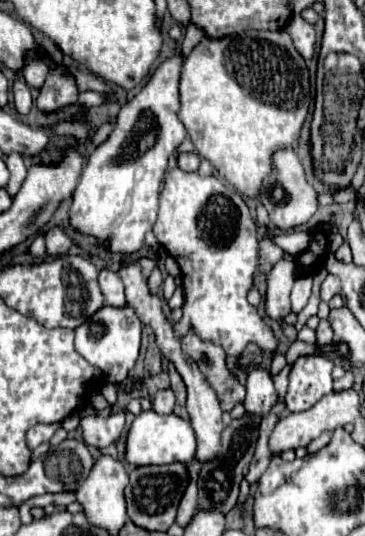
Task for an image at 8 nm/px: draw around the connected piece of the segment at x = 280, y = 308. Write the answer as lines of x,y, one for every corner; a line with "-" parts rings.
281,258
271,272
267,274
267,314
273,320
283,320
291,312
291,288
297,280
297,262
289,258

